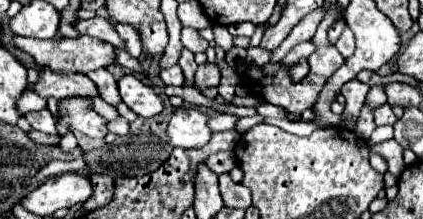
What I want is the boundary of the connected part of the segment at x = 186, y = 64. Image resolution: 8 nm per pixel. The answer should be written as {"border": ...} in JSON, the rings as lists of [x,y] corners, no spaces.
{"border":[[[184,49],[178,65],[184,71],[184,87],[194,87],[194,73],[196,73],[196,67],[198,67],[196,61],[194,61],[194,53],[190,53],[188,49]]]}

